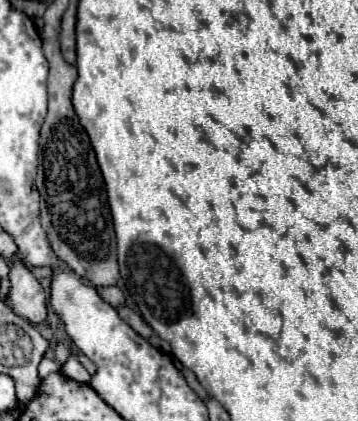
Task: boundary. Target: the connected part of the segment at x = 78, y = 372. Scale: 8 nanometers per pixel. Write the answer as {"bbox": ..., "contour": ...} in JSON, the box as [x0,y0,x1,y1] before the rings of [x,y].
{"bbox":[62,346,91,384],"contour":[[[71,346],[71,350],[69,350],[69,360],[67,360],[67,364],[64,365],[64,371],[62,372],[69,379],[79,383],[89,384],[91,381],[91,374],[83,368],[83,364],[81,364],[79,358],[77,358],[77,354],[79,354],[79,352]]]}

